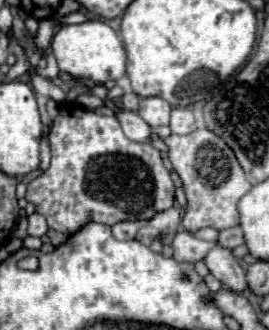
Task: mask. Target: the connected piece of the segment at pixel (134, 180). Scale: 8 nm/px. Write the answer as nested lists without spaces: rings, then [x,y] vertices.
[[[86,110],[86,120],[56,118],[48,132],[48,142],[52,150],[50,168],[28,184],[26,200],[36,206],[36,212],[46,218],[50,228],[70,236],[88,222],[112,226],[122,220],[150,220],[154,214],[174,206],[174,182],[164,166],[162,154],[150,144],[128,140],[118,118],[102,116],[92,110]]]

